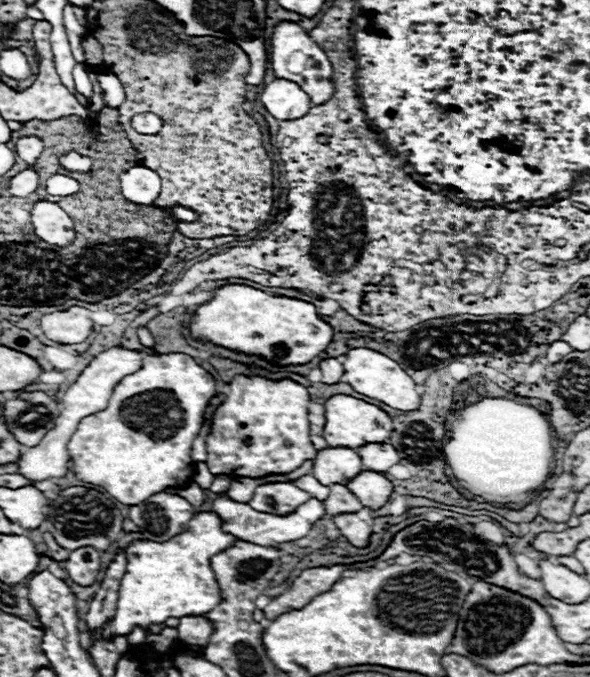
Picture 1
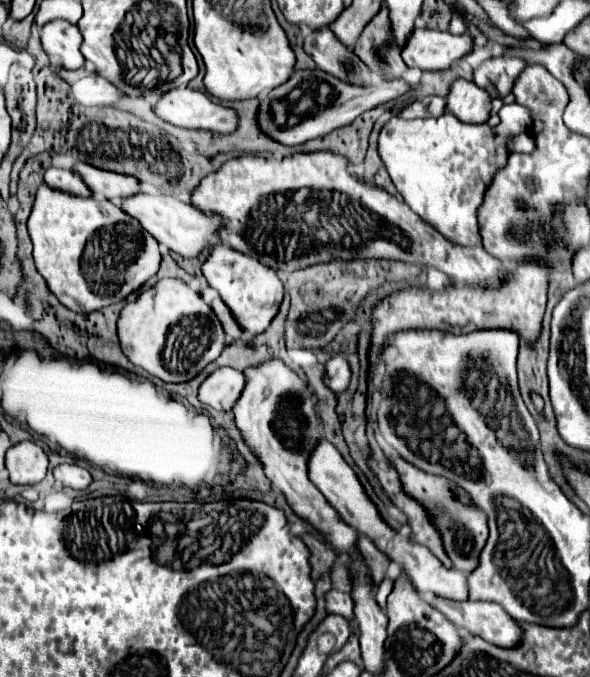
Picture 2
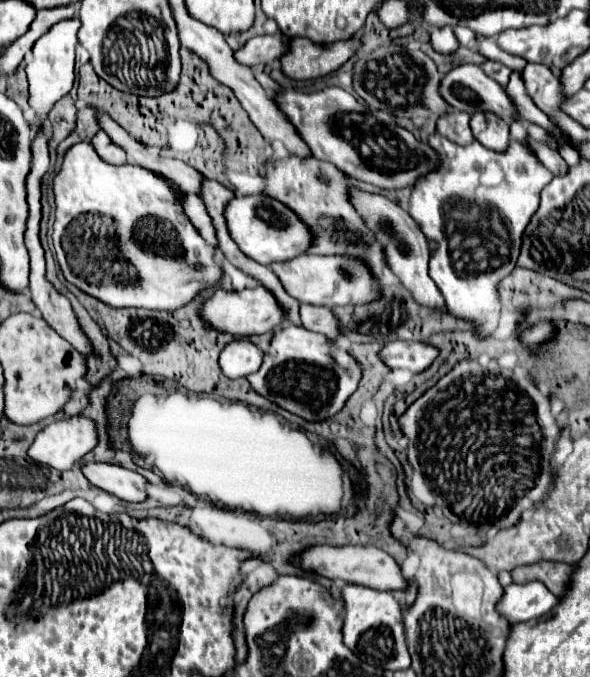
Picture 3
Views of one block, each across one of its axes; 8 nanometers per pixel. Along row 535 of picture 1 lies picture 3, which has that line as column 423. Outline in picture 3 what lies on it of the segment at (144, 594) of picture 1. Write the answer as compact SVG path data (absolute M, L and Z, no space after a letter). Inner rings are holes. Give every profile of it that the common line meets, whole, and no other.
M432 134L428 138L428 144L440 152L442 164L436 172L426 174L416 182L408 212L420 224L422 232L438 244L430 258L430 276L440 288L448 312L468 322L478 340L486 340L496 330L500 318L500 280L508 276L516 266L524 228L528 226L532 214L538 210L540 192L552 180L552 174L538 162L536 156L526 150L526 146L520 146L520 142L514 140L502 154L484 148L480 142L458 146L440 134Z

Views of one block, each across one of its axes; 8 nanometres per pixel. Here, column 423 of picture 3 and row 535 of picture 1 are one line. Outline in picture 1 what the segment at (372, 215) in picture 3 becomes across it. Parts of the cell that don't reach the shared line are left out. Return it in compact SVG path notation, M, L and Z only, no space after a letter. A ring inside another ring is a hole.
M220 494L216 500L212 500L212 512L216 512L222 520L222 530L232 534L234 538L240 538L244 542L252 542L258 546L272 546L272 544L280 544L280 542L290 542L296 538L304 538L304 534L310 532L312 524L316 520L320 520L326 512L320 500L312 498L308 502L304 502L302 506L298 506L292 514L288 516L276 516L276 514L264 514L264 512L256 512L254 508L250 508L248 504L240 504L230 500L228 496Z

